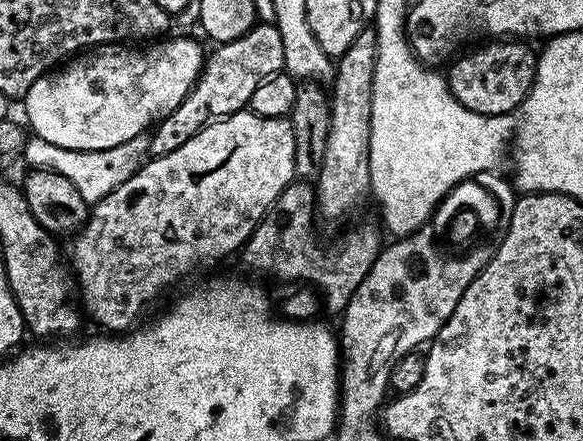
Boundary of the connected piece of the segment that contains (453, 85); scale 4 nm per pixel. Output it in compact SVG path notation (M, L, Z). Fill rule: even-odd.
M508 37L506 40L487 40L484 46L471 50L468 54L460 53L454 59L451 71L446 71L447 86L451 89L451 95L465 108L482 114L510 114L518 110L519 105L525 100L529 88L535 79L536 51L530 50L526 41Z

